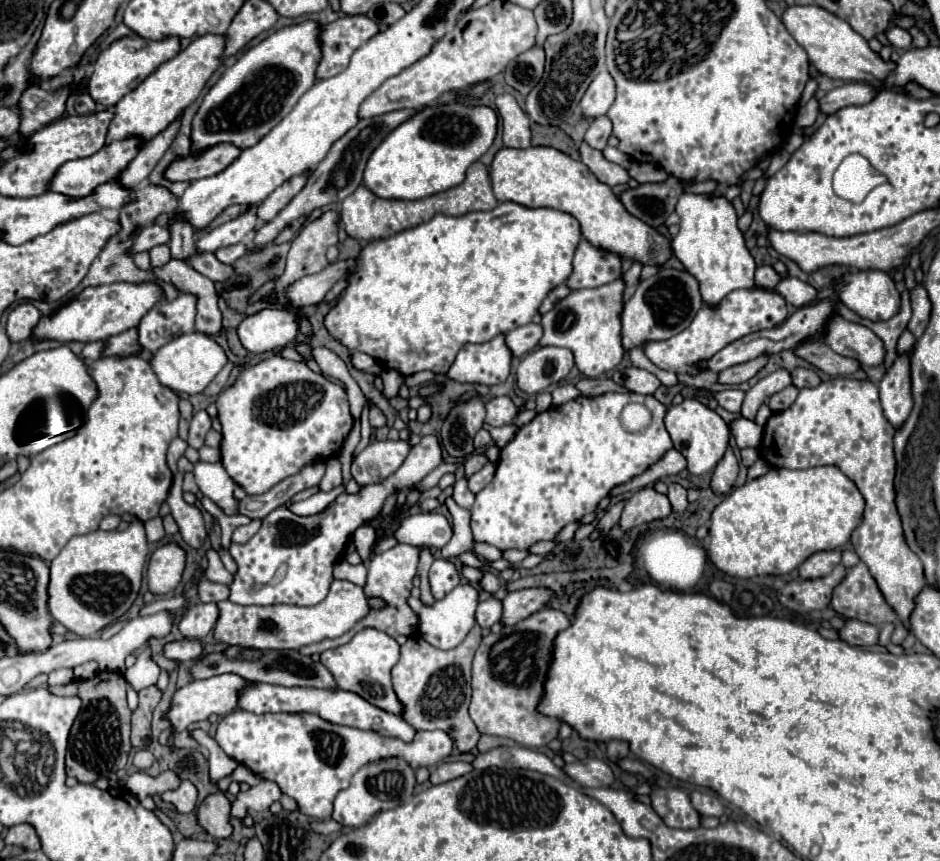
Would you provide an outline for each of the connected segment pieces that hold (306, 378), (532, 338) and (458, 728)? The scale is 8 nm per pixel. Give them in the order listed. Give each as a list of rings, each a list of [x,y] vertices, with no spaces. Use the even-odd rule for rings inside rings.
[[[278,355],[246,367],[234,385],[218,395],[216,407],[224,433],[222,465],[234,483],[250,495],[266,493],[316,459],[338,455],[352,429],[344,387],[310,371],[306,363]]]
[[[526,323],[526,325],[520,325],[520,327],[512,329],[506,335],[506,345],[510,347],[510,351],[516,357],[522,357],[522,355],[526,355],[528,351],[532,351],[538,345],[542,333],[544,333],[542,325],[538,325],[538,323]]]
[[[472,631],[456,649],[442,651],[432,645],[422,645],[422,637],[410,635],[402,645],[400,661],[392,669],[392,683],[398,699],[404,703],[404,719],[414,729],[448,731],[462,753],[476,747],[480,731],[468,715],[470,705],[470,679],[472,679],[472,657],[480,645],[480,633]],[[450,727],[454,727],[450,731]]]

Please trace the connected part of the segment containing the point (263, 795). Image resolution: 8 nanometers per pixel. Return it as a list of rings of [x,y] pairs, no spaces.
[[[262,779],[256,787],[250,787],[246,793],[238,793],[238,797],[232,801],[232,817],[242,819],[248,809],[266,811],[280,797],[282,793],[278,795],[278,785],[274,781]]]

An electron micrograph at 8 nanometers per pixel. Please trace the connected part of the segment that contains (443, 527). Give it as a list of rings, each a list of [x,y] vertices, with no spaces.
[[[416,513],[402,517],[394,537],[398,543],[442,549],[450,541],[452,529],[440,513]]]

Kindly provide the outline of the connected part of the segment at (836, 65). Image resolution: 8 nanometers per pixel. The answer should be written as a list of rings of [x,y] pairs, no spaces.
[[[792,5],[784,11],[782,23],[786,25],[788,33],[796,39],[796,43],[808,53],[810,63],[824,75],[842,81],[862,81],[862,83],[880,83],[892,69],[896,69],[894,61],[884,61],[880,53],[872,51],[868,41],[860,37],[844,19],[832,15],[822,7],[800,7]]]

